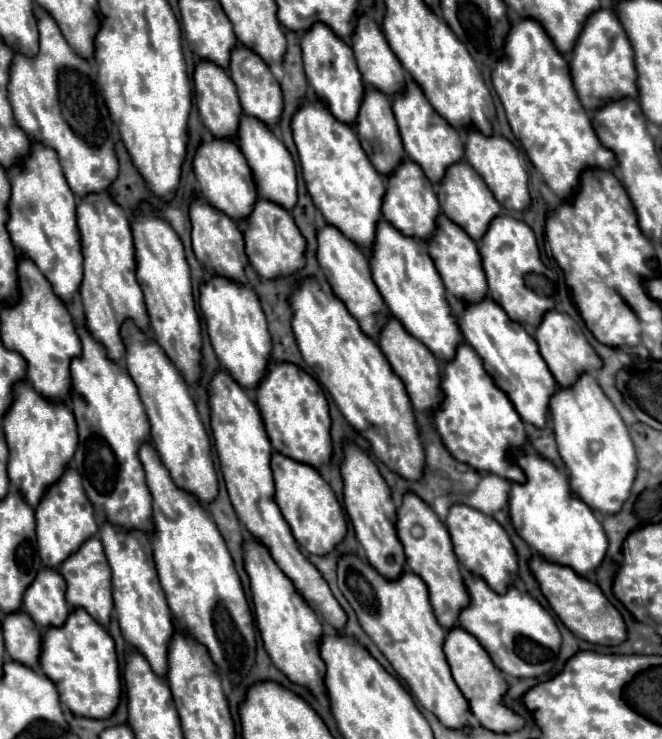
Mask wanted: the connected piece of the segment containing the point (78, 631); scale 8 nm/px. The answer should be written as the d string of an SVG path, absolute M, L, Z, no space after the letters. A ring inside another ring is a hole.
M74 609L62 627L44 633L40 669L56 685L60 701L78 717L108 719L120 703L122 683L114 639L84 609Z

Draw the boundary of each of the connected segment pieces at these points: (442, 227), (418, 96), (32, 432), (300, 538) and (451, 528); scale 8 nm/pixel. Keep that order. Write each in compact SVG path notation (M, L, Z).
M440 215L438 229L426 245L428 245L428 253L434 259L442 281L444 281L444 287L452 297L456 297L464 305L478 303L488 297L488 283L484 277L478 245L458 225L452 225L452 221L448 221L444 215Z
M410 81L404 89L404 93L398 93L392 101L392 109L394 109L394 117L398 121L398 129L404 141L404 151L408 155L408 159L412 159L414 163L418 163L422 167L422 171L426 173L426 177L438 185L444 179L444 173L450 165L458 163L464 159L464 143L462 137L456 129L452 129L434 109L432 105L428 105L428 99L424 97L422 89Z
M18 383L14 403L2 419L2 429L10 449L8 475L12 489L18 491L30 507L36 507L48 487L62 477L70 459L74 457L78 447L74 415L68 405L54 405L42 399L28 383Z
M280 453L272 455L272 471L276 483L276 503L288 521L294 539L310 555L328 555L346 537L344 511L322 475L304 463L298 463Z
M452 505L446 525L448 525L448 533L454 543L454 553L466 571L484 579L496 593L506 593L512 583L516 585L518 555L514 551L514 545L512 545L508 533L496 519L492 519L468 505Z

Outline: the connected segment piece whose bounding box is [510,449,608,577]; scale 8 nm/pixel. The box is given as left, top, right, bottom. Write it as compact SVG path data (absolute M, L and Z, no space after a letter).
M522 449L514 455L526 473L526 483L512 483L510 491L510 517L516 533L542 559L570 567L582 577L594 573L604 561L608 549L608 539L594 511L572 495L568 477L562 475L548 459L542 459L534 449Z

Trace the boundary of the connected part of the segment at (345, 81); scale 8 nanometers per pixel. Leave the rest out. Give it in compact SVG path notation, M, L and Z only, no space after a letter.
M316 23L302 37L302 55L304 55L304 71L316 93L316 97L328 107L328 111L346 125L354 125L362 99L364 99L364 83L360 71L356 69L356 59L352 57L352 47L338 39L324 23Z

